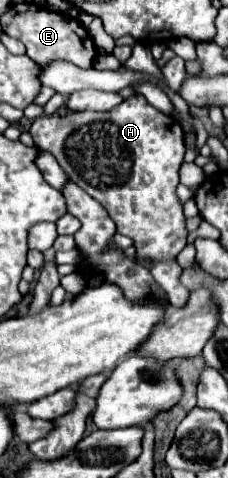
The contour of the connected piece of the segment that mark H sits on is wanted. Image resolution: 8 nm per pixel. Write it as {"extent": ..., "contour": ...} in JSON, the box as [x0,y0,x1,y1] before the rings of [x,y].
{"extent":[30,93,188,307],"contour":[[[136,93],[134,97],[124,99],[122,105],[118,105],[118,107],[114,107],[114,109],[110,109],[110,111],[66,111],[66,109],[60,109],[60,111],[56,111],[56,113],[52,113],[52,115],[42,115],[42,117],[34,119],[34,123],[32,123],[32,127],[30,127],[30,135],[34,137],[34,145],[36,145],[38,149],[44,149],[44,151],[48,151],[48,153],[52,153],[52,155],[56,157],[56,161],[60,163],[60,167],[64,169],[64,173],[68,175],[70,181],[74,181],[76,185],[80,185],[90,197],[94,197],[94,199],[110,213],[110,217],[112,217],[114,223],[116,223],[118,233],[120,233],[120,235],[126,235],[126,237],[130,237],[130,239],[134,241],[136,255],[142,257],[142,259],[152,259],[152,261],[154,261],[154,267],[150,269],[154,281],[164,289],[164,293],[168,295],[168,301],[170,301],[174,307],[184,307],[184,305],[188,303],[188,289],[180,283],[180,273],[182,273],[182,269],[180,269],[180,265],[176,263],[176,255],[186,247],[186,235],[188,235],[186,223],[184,223],[184,211],[182,211],[180,201],[176,199],[178,169],[180,169],[180,165],[182,165],[182,161],[184,161],[184,153],[186,153],[186,147],[184,147],[184,131],[182,131],[180,123],[178,123],[172,115],[164,115],[164,113],[160,113],[158,109],[154,109],[154,107],[144,99],[144,95]]]}

